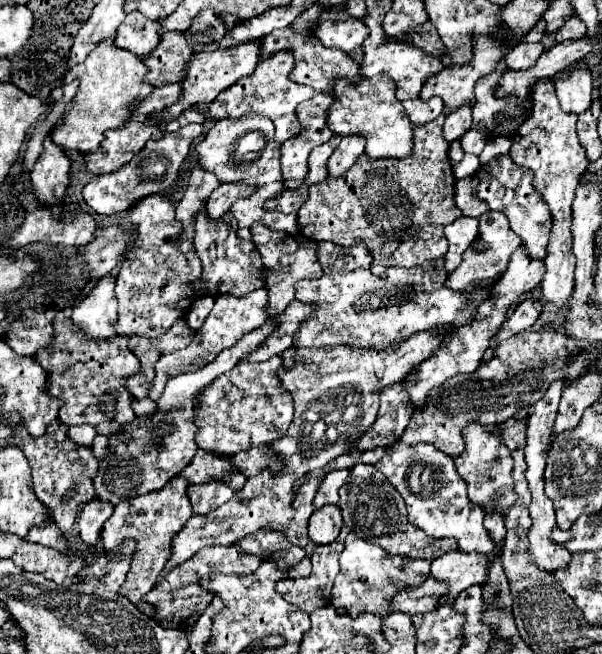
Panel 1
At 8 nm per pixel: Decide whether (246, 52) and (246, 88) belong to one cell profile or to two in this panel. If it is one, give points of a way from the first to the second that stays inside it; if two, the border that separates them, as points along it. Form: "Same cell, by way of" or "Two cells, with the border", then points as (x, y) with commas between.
Two cells, with the border (209, 104), (217, 98), (221, 91), (237, 84), (237, 81), (240, 81), (243, 77), (254, 73), (262, 59)

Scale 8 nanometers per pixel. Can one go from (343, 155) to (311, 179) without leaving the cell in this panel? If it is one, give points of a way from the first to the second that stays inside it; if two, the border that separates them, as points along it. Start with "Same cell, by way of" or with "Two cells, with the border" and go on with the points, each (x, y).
Two cells, with the border (329, 176), (327, 163), (333, 151), (339, 146), (342, 135)

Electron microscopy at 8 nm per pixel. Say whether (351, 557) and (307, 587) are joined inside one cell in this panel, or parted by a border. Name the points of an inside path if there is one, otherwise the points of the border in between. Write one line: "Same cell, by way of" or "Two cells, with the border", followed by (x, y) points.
Two cells, with the border (331, 604), (331, 591), (333, 590), (335, 577), (338, 575), (338, 570), (340, 570), (339, 559), (340, 554), (344, 549), (344, 544)

